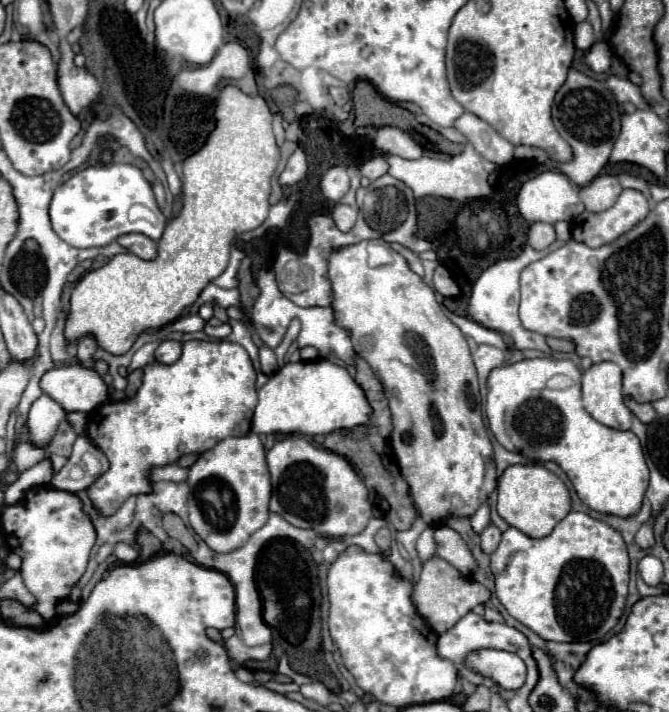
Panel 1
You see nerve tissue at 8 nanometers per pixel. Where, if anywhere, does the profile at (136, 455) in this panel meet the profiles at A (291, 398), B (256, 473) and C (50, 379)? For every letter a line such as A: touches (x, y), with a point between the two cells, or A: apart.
A: touches (253, 410)
B: touches (224, 439)
C: touches (98, 405)

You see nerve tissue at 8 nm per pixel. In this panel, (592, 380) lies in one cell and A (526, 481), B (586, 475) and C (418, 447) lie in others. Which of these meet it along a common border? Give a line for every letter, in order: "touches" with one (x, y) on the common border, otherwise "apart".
A: apart
B: touches (596, 419)
C: apart

